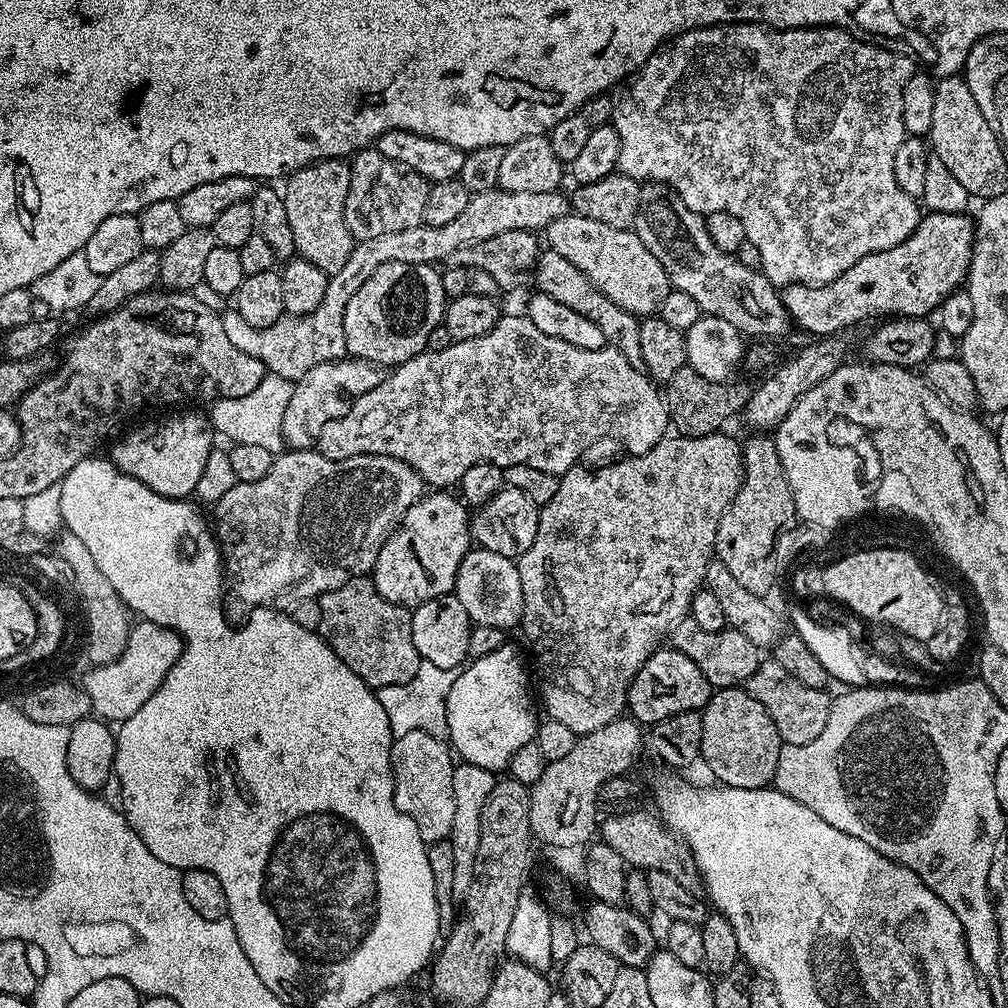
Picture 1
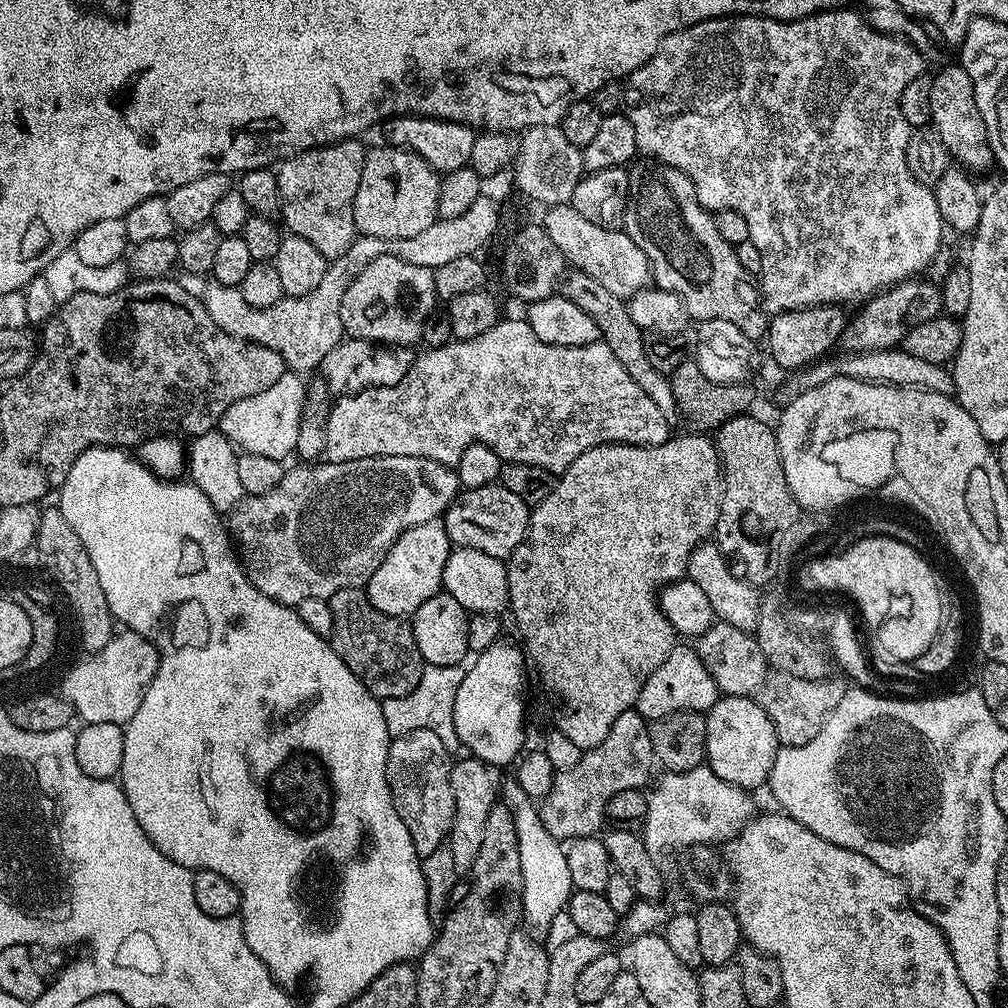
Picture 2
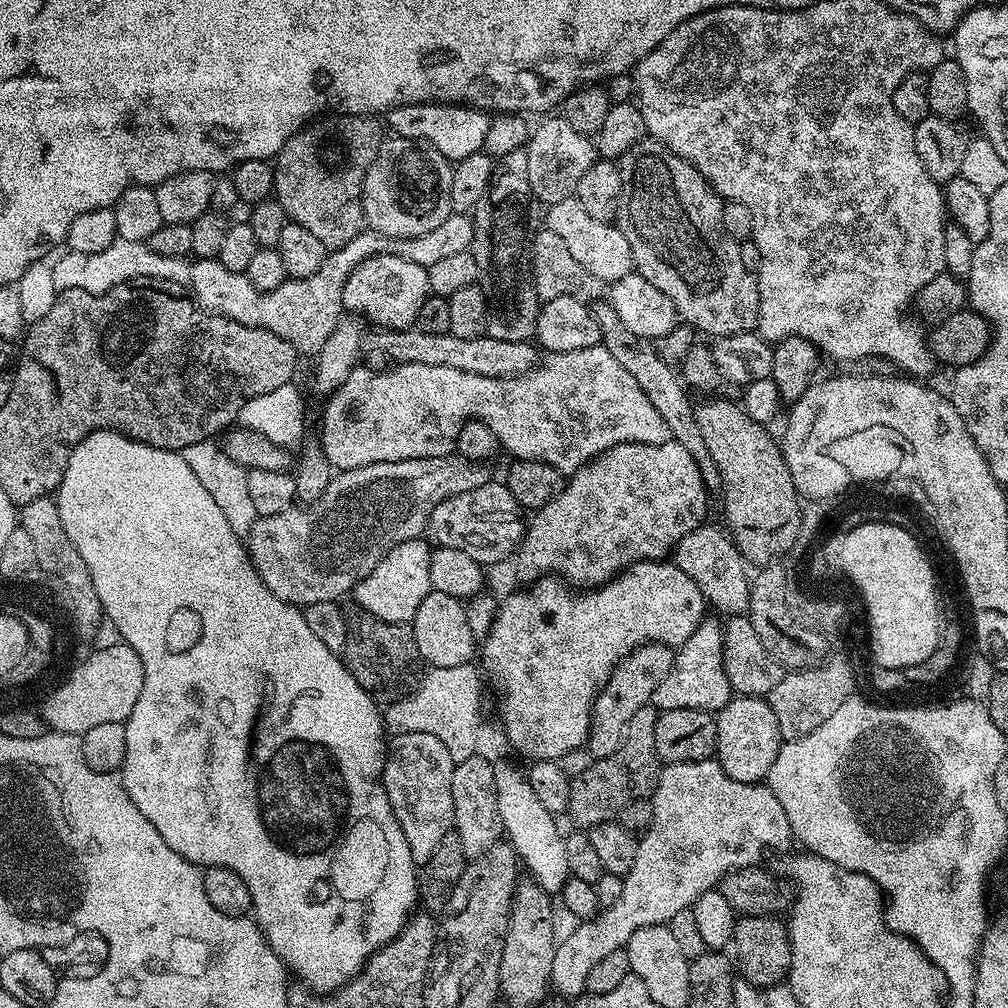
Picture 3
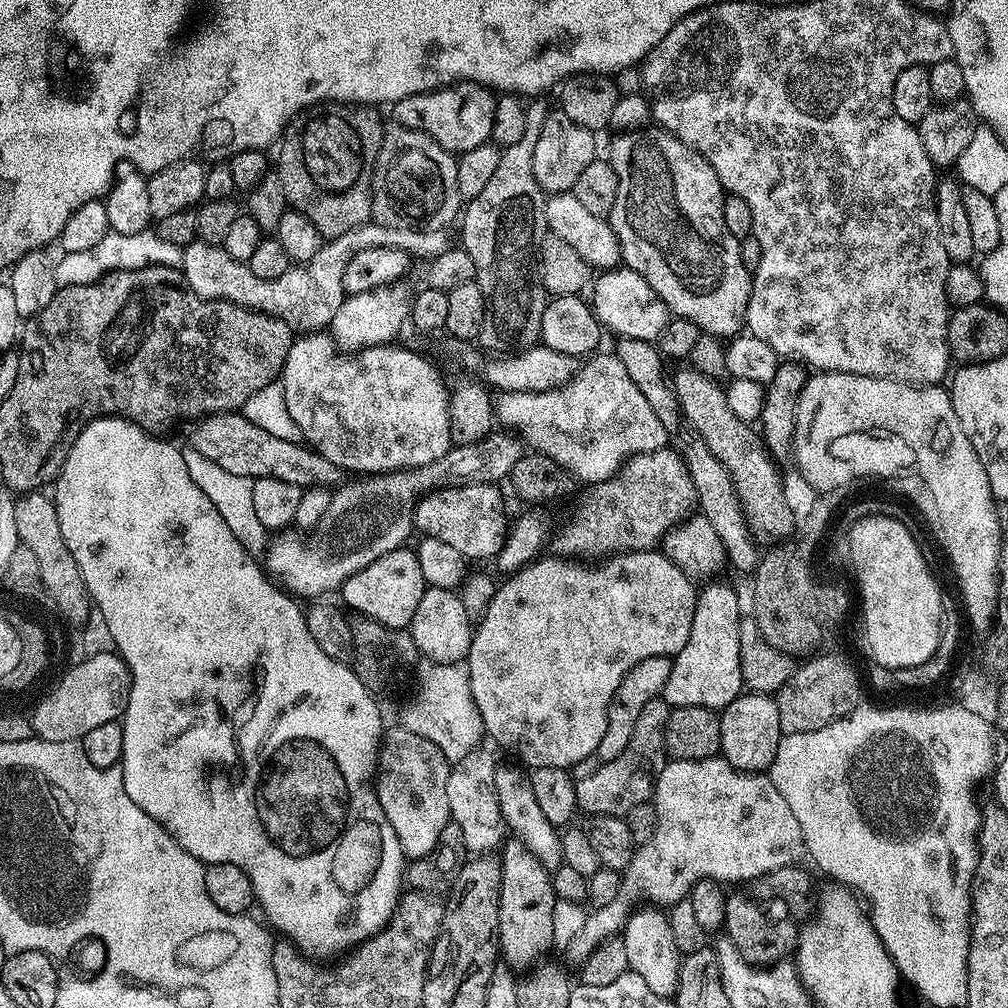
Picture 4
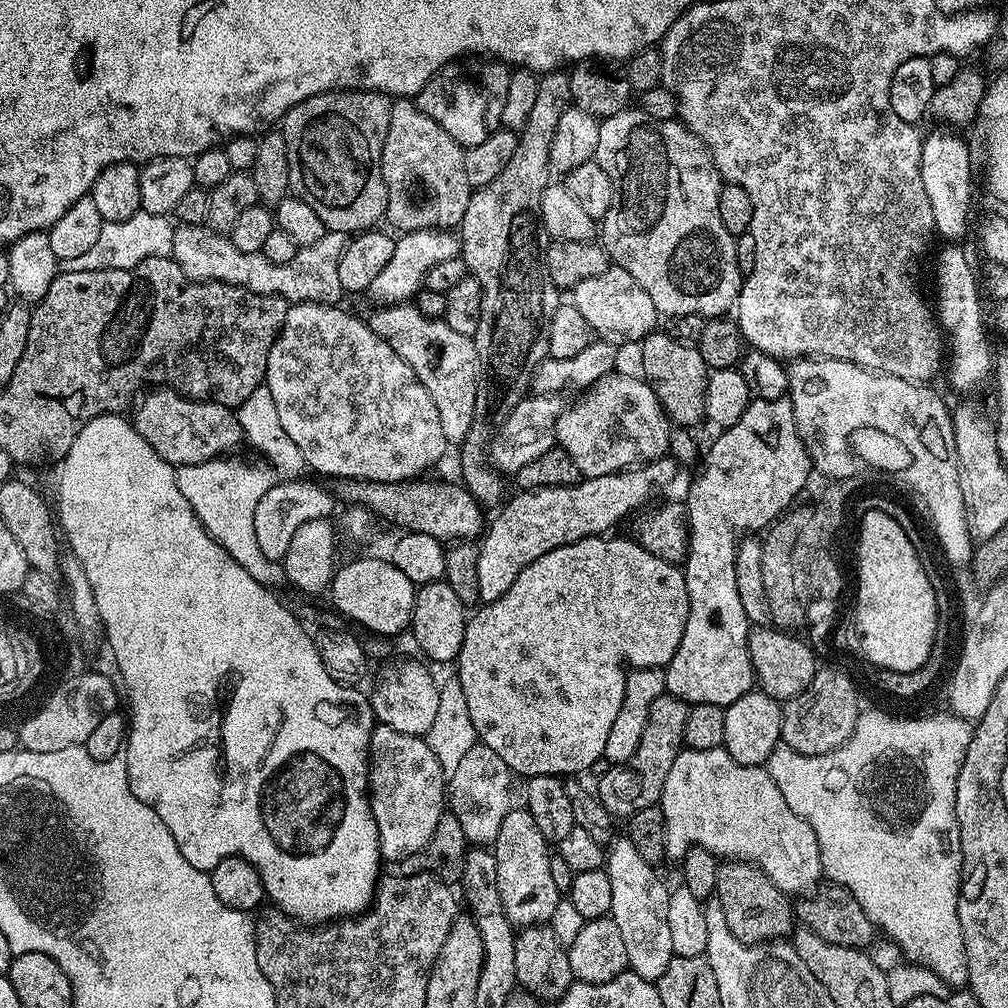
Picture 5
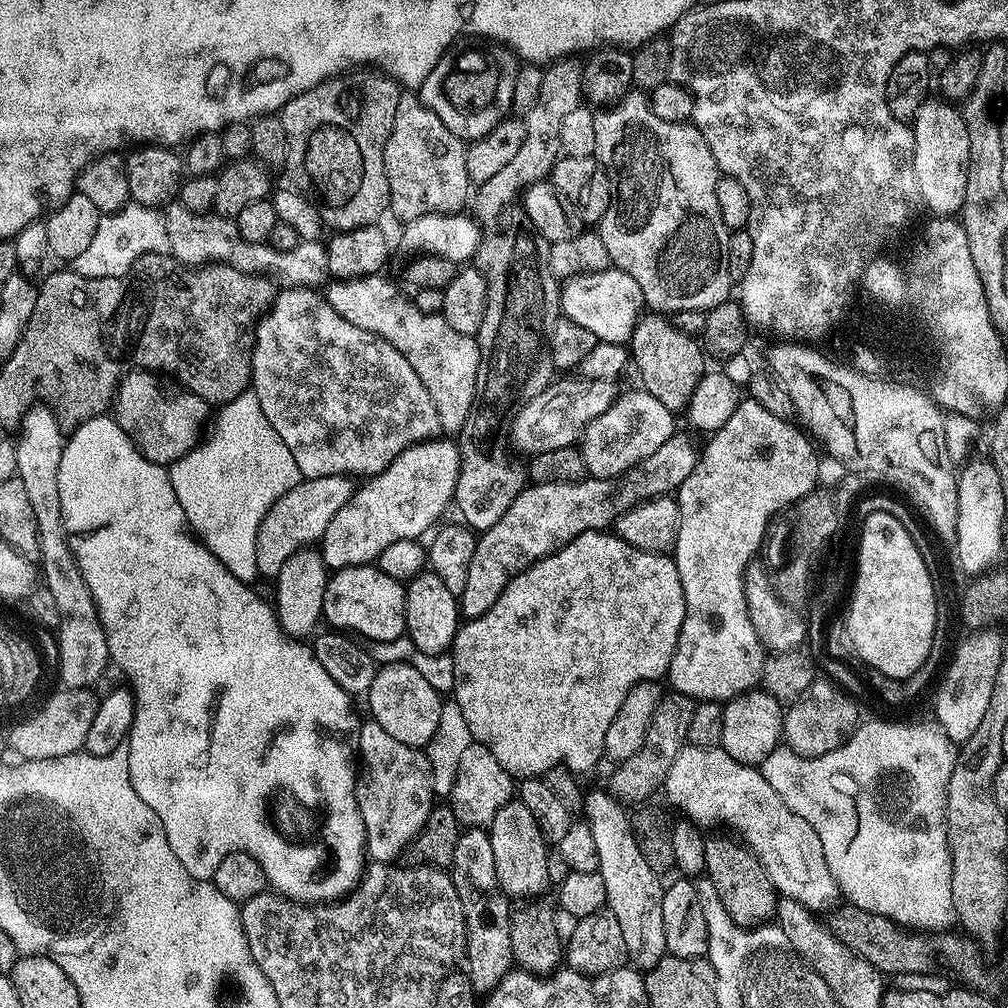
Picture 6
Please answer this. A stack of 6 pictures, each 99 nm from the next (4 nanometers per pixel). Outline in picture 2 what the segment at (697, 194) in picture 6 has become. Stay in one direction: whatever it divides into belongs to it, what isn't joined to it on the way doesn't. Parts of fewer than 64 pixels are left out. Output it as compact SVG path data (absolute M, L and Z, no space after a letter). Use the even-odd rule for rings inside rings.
M659 162L633 163L628 168L628 177L630 194L626 202L626 218L622 230L627 236L634 238L634 243L642 249L642 254L646 254L652 267L655 287L678 294L693 321L734 322L734 326L738 326L742 334L759 341L767 333L770 319L764 307L761 289L753 273L747 272L742 262L738 262L734 245L726 242L722 234L718 234L715 215L698 202L694 194L694 182L690 182L690 178L682 170Z

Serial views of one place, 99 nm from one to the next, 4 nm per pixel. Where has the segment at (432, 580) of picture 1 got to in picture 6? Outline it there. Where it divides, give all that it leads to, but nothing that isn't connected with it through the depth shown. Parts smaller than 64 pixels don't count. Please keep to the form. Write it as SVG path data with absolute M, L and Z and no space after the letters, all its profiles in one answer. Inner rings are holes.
M359 564L333 571L328 578L324 595L323 619L329 620L336 630L353 628L357 637L365 641L394 640L405 635L404 590L401 581L382 574L382 570L372 564Z

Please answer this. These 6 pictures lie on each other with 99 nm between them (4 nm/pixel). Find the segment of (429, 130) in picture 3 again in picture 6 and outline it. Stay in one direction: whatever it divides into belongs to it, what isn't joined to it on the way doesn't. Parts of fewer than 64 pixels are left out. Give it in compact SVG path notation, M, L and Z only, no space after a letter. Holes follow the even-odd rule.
M461 38L418 85L418 95L426 107L442 118L450 134L471 142L490 134L498 122L509 119L521 67L516 53L506 44L487 38Z

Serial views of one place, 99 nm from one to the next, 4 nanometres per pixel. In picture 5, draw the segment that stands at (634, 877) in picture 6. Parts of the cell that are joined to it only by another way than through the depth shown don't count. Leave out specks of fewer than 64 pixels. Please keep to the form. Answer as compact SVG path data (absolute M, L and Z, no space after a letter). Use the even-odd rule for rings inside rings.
M627 838L613 839L606 852L606 871L610 878L610 915L614 922L618 922L618 930L626 941L628 968L643 980L660 980L674 955L670 946L670 926L666 919L670 888L660 881L656 873L659 871L646 862L638 850L634 850L634 842Z

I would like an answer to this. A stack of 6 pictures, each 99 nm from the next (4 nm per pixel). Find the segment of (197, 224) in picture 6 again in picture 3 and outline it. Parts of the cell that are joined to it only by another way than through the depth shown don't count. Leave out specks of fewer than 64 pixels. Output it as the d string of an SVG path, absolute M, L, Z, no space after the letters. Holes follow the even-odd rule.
M453 212L442 222L442 226L434 226L430 234L418 234L418 238L392 238L371 230L359 232L346 246L333 248L328 257L306 278L284 280L278 290L260 292L250 282L250 278L242 272L226 270L218 258L192 260L190 270L190 292L197 304L215 316L225 316L246 326L254 326L262 330L270 330L278 334L278 338L286 338L290 346L298 354L315 354L326 346L326 338L334 334L345 315L342 306L342 286L346 286L346 278L354 274L354 270L371 256L397 256L406 258L406 262L418 262L418 266L429 268L442 258L450 258L454 254L469 251L474 238L474 225L471 215Z

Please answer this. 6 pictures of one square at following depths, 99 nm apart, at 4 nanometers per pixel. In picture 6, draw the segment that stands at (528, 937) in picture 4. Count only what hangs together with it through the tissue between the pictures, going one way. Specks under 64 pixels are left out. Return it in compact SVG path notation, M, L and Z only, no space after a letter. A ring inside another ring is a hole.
M519 798L509 800L498 814L494 814L490 825L490 846L494 846L494 867L498 870L498 882L509 897L534 898L543 888L549 887L546 874L546 858L550 845L544 839L542 830L538 830L538 822L534 822L534 814Z

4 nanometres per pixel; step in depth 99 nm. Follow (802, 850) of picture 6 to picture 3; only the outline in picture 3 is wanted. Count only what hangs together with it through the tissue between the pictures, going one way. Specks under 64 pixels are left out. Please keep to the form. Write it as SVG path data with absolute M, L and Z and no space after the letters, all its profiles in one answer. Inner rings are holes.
M715 759L664 764L659 769L650 799L652 821L639 837L634 862L623 877L622 894L618 902L601 907L592 919L580 921L574 934L566 942L557 944L554 950L554 966L550 970L551 987L560 996L579 998L585 995L586 978L590 970L594 970L601 958L614 954L614 950L627 949L630 934L634 934L634 930L642 930L642 926L667 924L674 914L691 908L704 892L713 891L727 872L759 865L764 851L776 852L794 840L790 818L786 818L782 802L774 798L767 783L738 782L730 778Z

